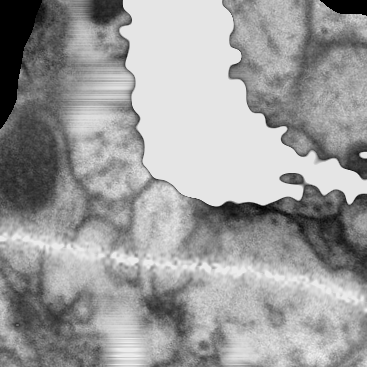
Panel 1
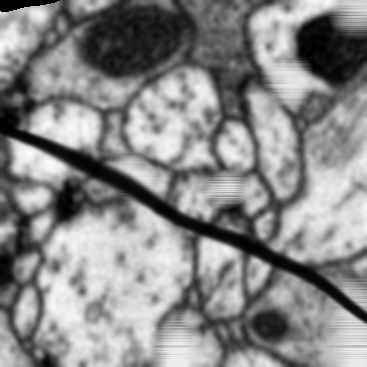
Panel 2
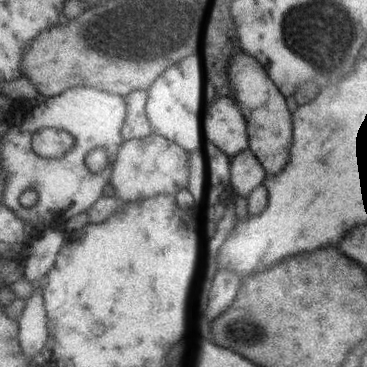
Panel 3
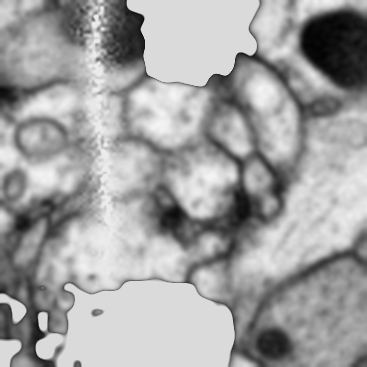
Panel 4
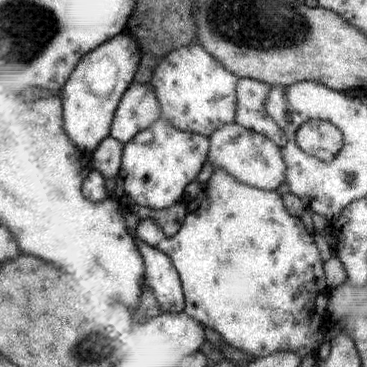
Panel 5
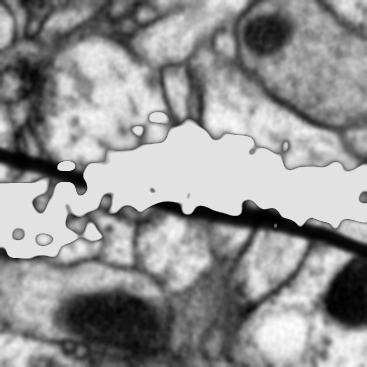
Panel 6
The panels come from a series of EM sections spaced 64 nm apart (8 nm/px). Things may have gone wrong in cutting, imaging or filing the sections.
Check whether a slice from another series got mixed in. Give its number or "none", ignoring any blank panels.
none

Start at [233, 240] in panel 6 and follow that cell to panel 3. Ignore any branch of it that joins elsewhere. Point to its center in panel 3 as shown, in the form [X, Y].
[225, 126]

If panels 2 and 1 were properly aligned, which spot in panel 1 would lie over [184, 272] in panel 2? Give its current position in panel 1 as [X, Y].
[285, 225]

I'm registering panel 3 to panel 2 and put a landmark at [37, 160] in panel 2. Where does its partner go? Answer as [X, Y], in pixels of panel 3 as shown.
[45, 180]

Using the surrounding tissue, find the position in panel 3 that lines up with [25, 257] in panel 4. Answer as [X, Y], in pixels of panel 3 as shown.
[40, 266]

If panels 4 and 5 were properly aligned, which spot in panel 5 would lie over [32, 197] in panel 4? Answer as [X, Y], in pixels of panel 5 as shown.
[329, 196]

